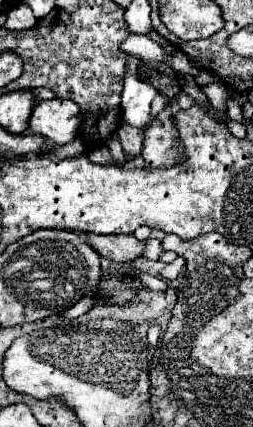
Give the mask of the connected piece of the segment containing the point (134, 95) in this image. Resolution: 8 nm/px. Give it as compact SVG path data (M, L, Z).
M129 56L127 68L125 68L125 80L123 80L123 92L121 92L121 110L123 118L137 128L145 128L149 122L149 108L151 108L151 86L139 80L137 68L141 58Z

